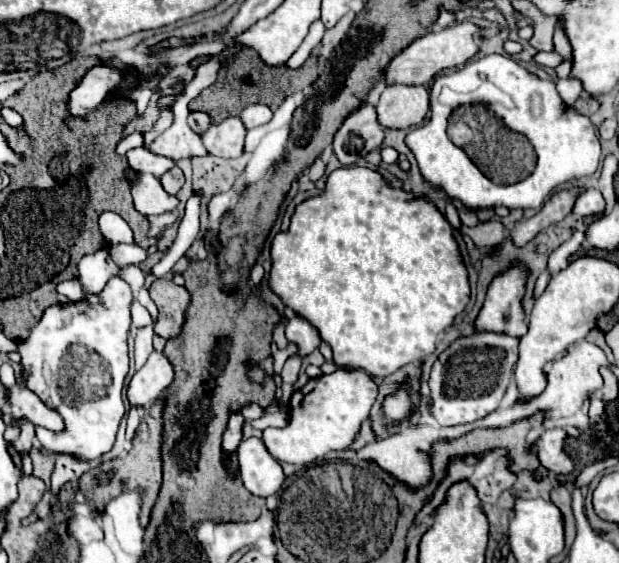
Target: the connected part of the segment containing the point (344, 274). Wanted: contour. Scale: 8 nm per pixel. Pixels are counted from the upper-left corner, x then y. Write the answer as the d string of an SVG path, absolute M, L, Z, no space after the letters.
M337 168L335 172L329 174L327 178L327 188L321 196L311 198L307 202L303 202L301 206L297 206L295 216L291 218L291 226L289 232L279 232L273 238L271 244L271 260L273 260L273 268L269 274L269 286L271 290L281 296L281 300L293 308L299 316L307 318L321 334L321 338L331 344L333 348L333 362L339 366L353 366L353 368L361 368L369 374L379 374L379 378L385 378L389 374L393 374L395 370L399 370L401 366L409 364L409 362L421 362L425 356L429 356L435 350L437 344L437 336L441 332L445 332L457 314L461 314L465 310L465 306L469 304L469 282L467 282L467 270L459 258L457 252L457 242L451 234L451 224L427 202L421 198L411 198L407 192L403 190L395 190L389 188L387 182L373 170L369 168Z

